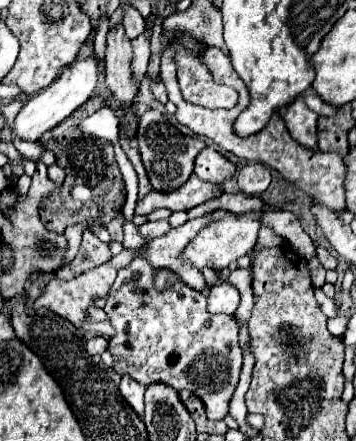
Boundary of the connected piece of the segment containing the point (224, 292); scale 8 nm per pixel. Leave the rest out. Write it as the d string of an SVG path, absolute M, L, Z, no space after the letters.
M221 282L209 292L209 312L213 314L235 314L239 306L239 290L229 282Z

